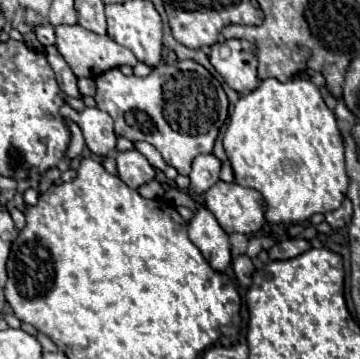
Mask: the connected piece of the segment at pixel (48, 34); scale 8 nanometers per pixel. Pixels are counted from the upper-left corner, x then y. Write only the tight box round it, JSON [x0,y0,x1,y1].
[36,23,56,45]

